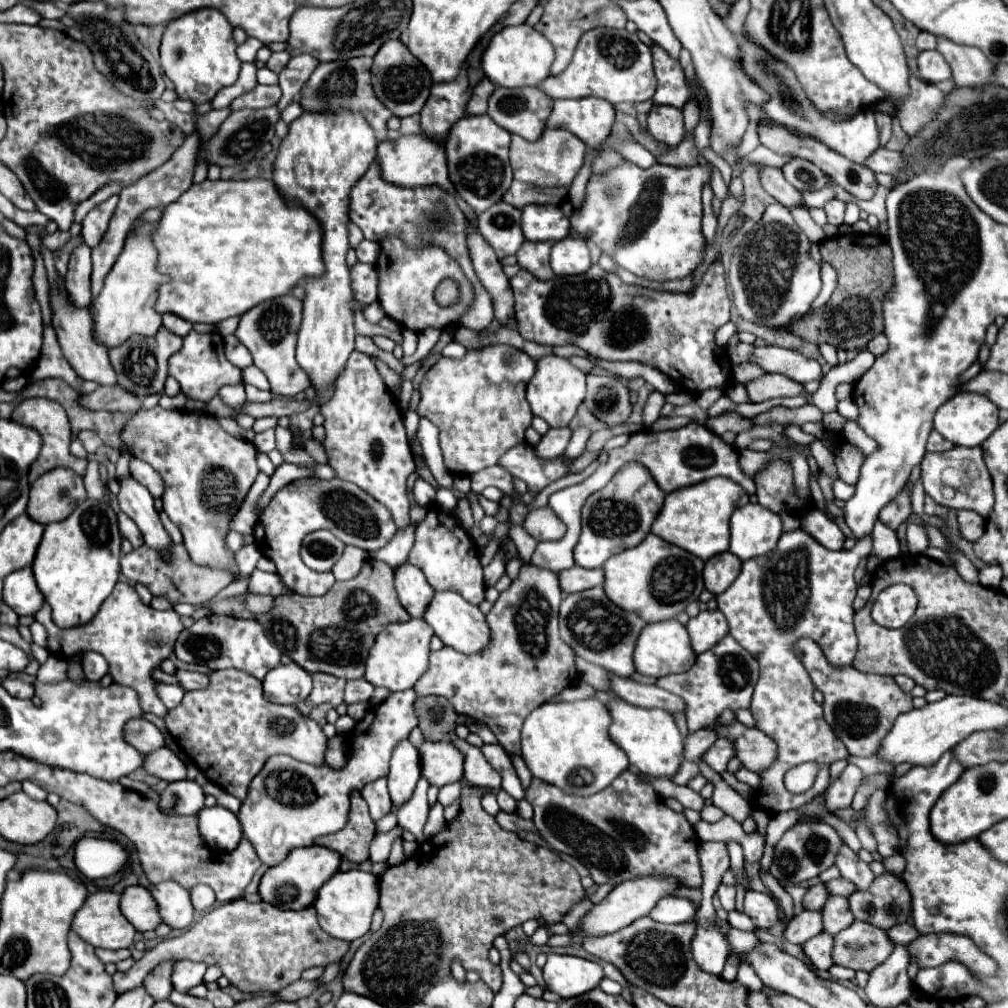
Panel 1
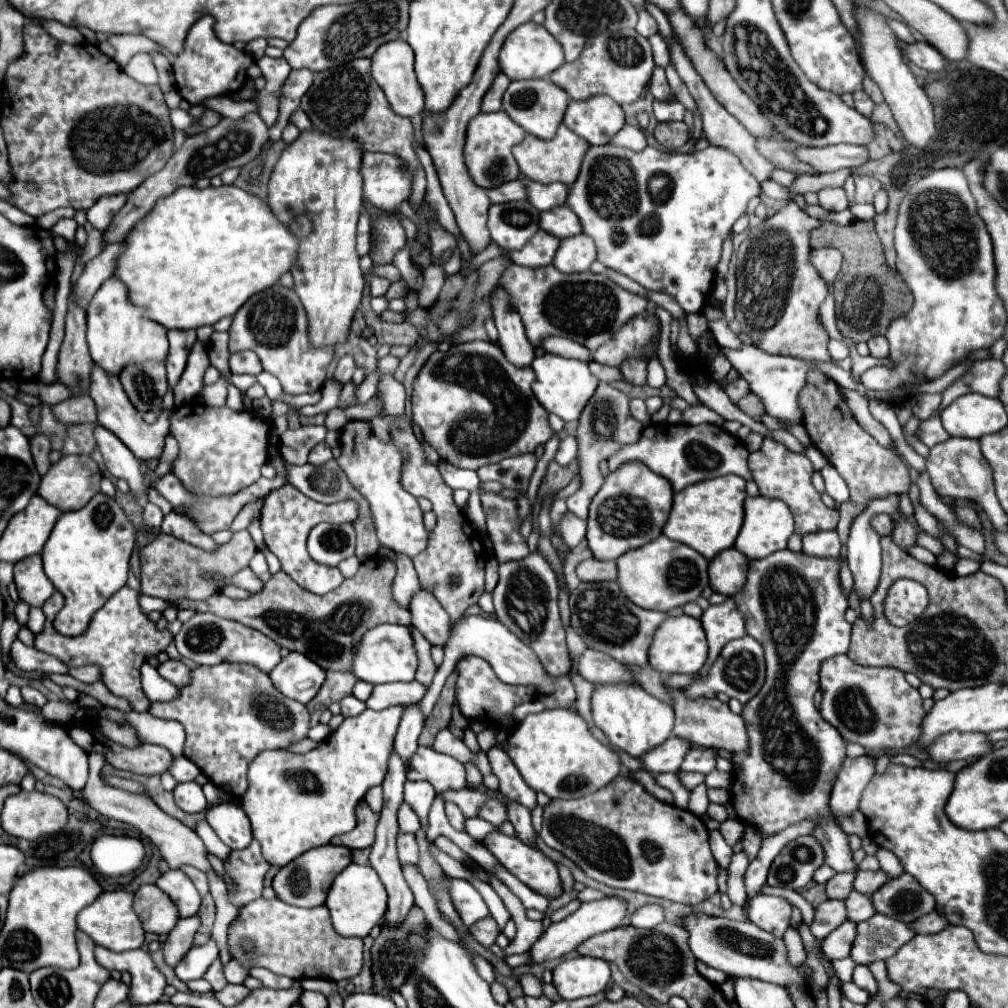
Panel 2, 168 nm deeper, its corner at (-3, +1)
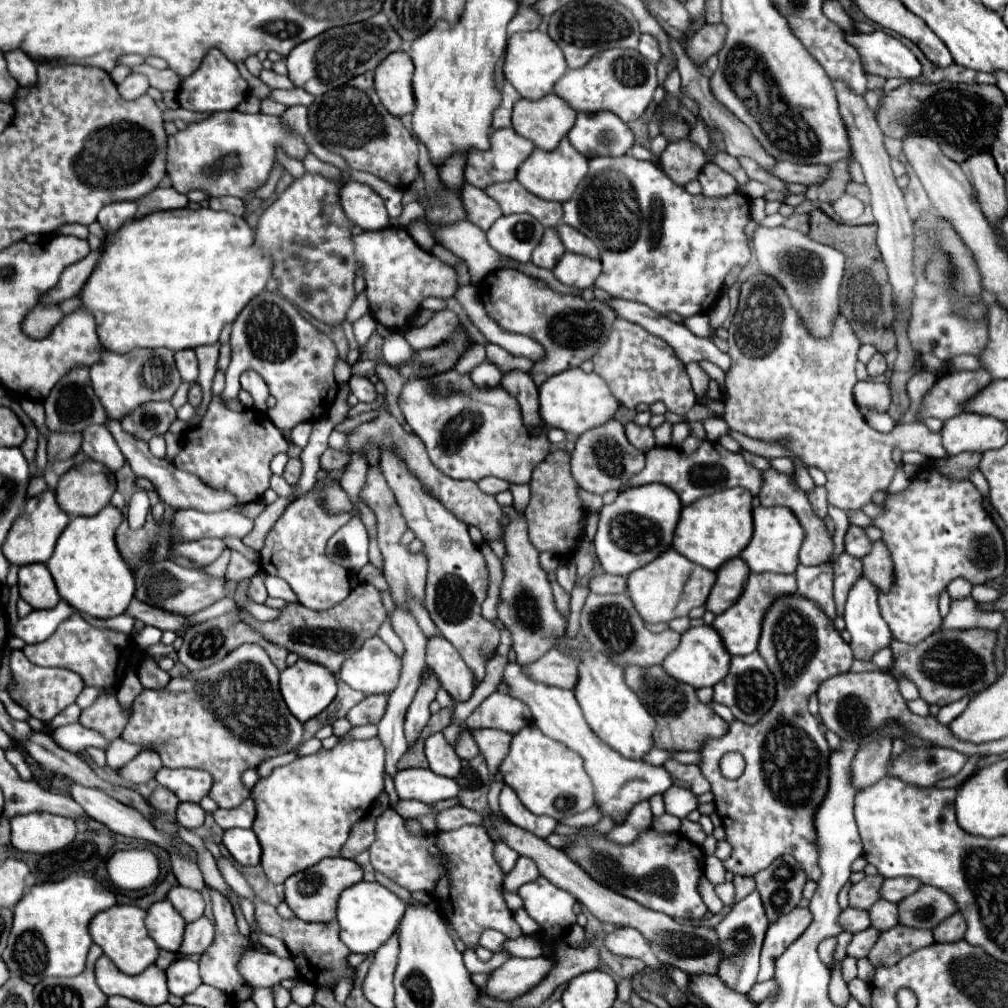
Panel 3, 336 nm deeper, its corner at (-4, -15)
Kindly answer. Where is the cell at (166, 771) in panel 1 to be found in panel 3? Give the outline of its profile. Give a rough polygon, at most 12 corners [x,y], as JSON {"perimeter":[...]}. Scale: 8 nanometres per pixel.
{"perimeter":[[153,750],[141,752],[117,774],[147,784],[163,768]]}

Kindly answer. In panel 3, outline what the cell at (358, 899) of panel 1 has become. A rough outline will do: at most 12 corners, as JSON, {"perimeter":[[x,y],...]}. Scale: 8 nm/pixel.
{"perimeter":[[379,882],[341,892],[337,922],[351,952],[371,954],[405,904]]}

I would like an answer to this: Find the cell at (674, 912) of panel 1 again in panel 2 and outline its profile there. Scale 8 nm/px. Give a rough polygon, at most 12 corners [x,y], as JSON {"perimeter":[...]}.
{"perimeter":[[642,906],[630,916],[630,926],[640,930],[664,922],[660,906]]}

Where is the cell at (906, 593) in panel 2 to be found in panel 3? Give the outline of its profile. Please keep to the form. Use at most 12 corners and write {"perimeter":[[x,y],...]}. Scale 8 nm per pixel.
{"perimeter":[[927,466],[875,518],[895,564],[893,636],[941,628],[953,578],[1005,572],[973,482]]}

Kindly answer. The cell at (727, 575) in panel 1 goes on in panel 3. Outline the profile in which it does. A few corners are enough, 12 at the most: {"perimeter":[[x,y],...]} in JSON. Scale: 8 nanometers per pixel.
{"perimeter":[[731,558],[717,570],[705,604],[713,614],[731,608],[745,590],[749,566]]}

